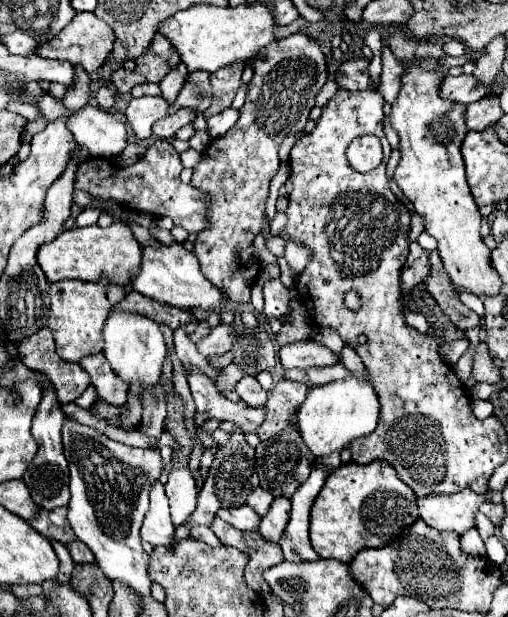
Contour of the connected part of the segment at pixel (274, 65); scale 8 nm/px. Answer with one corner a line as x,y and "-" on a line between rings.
292,34
280,42
268,44
266,48
262,48
262,52
258,52
258,56
252,62
252,68
254,68
254,78
248,84
246,102
238,110
240,112
238,122
226,132
226,136
210,142
192,176
192,186
210,196
210,202
208,202
210,230
206,228
204,232
198,232
198,238
194,242
194,256
200,262
202,274
220,292
226,292
226,298
234,302
250,302
250,288
256,282
260,272
258,260
252,260
254,256
252,240
264,228
268,184
280,166
278,148
288,134
296,134
304,128
308,114
314,108
314,98
328,80
326,60
318,42
304,34

